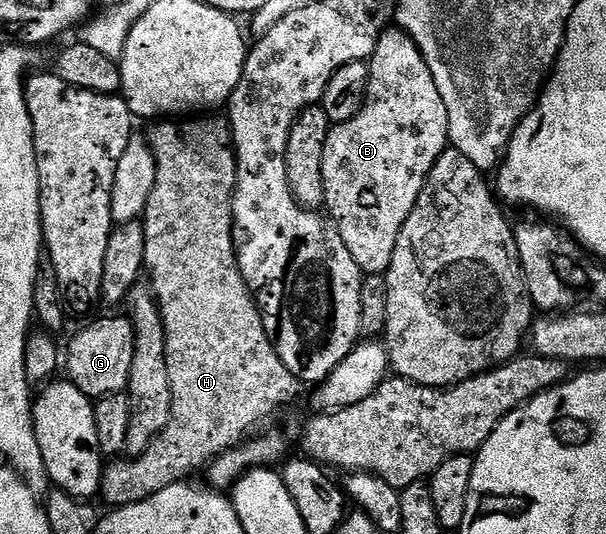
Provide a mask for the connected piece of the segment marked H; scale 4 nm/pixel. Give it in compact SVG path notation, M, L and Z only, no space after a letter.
M204 115L199 119L184 119L177 123L172 119L164 119L146 133L146 140L152 147L152 154L156 160L156 174L154 175L154 191L150 191L150 203L146 203L146 211L142 218L142 224L146 231L146 255L144 267L147 280L150 282L153 297L156 298L156 306L160 308L162 323L164 324L164 338L166 339L166 367L170 371L170 383L172 384L172 414L170 423L150 443L150 447L142 455L131 459L116 459L104 470L104 478L100 480L99 496L104 497L108 507L121 505L133 505L142 499L150 499L150 495L158 495L158 491L166 491L166 487L178 485L189 480L191 473L207 470L212 464L212 458L222 455L227 449L241 445L245 439L251 438L257 432L256 429L263 421L268 421L283 405L296 401L300 397L302 382L278 359L276 348L272 346L272 340L264 330L264 320L260 318L260 308L252 298L246 279L242 279L242 271L238 267L236 248L232 242L232 193L236 189L236 150L232 147L232 130L227 120L220 121L216 115Z

